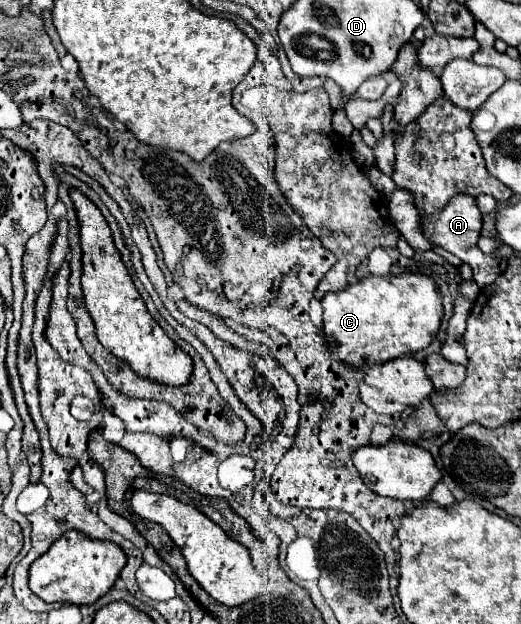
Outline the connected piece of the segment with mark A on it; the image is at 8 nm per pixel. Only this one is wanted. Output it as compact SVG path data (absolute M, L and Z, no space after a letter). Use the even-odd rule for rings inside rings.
M461 193L453 195L451 201L439 213L421 215L421 231L423 231L423 235L425 235L425 239L429 243L443 247L445 251L457 255L463 263L467 263L473 269L473 279L475 279L475 283L479 287L495 283L495 279L501 275L499 263L491 255L485 255L477 247L479 233L481 233L481 211L479 211L479 207L475 203L475 197L461 195Z

